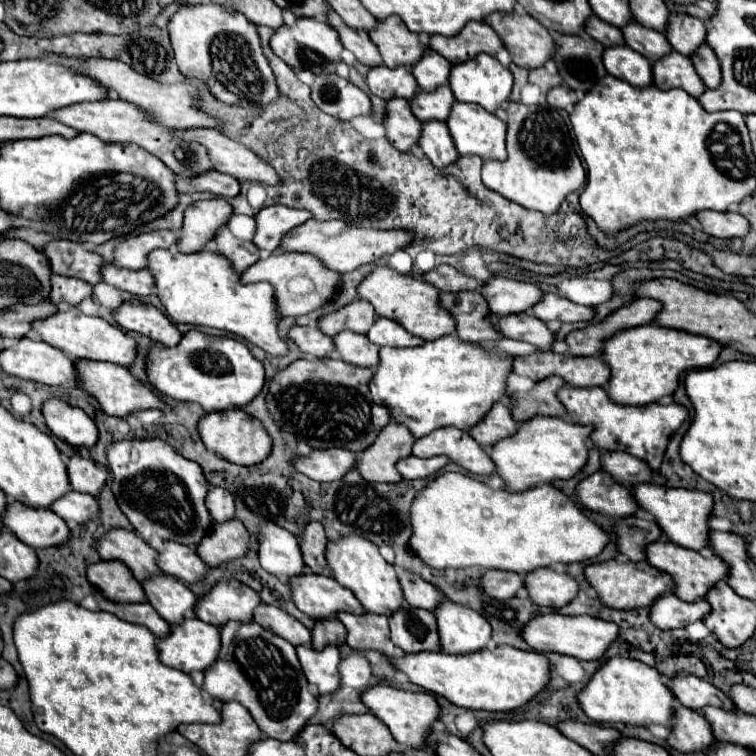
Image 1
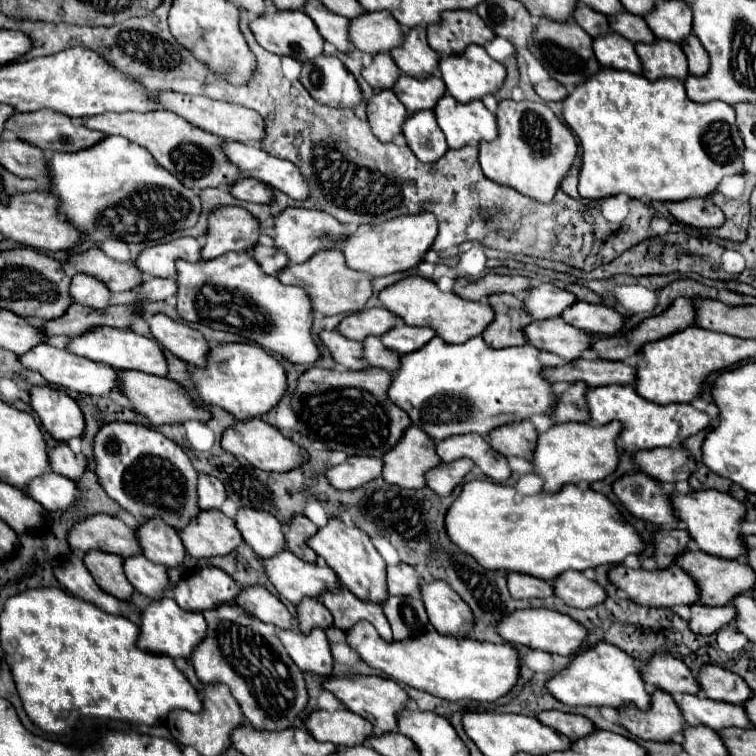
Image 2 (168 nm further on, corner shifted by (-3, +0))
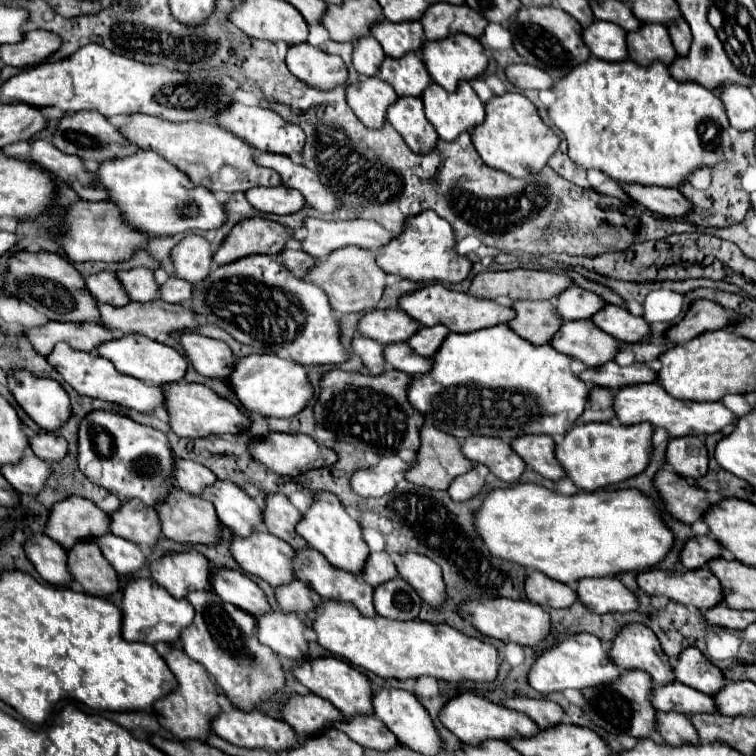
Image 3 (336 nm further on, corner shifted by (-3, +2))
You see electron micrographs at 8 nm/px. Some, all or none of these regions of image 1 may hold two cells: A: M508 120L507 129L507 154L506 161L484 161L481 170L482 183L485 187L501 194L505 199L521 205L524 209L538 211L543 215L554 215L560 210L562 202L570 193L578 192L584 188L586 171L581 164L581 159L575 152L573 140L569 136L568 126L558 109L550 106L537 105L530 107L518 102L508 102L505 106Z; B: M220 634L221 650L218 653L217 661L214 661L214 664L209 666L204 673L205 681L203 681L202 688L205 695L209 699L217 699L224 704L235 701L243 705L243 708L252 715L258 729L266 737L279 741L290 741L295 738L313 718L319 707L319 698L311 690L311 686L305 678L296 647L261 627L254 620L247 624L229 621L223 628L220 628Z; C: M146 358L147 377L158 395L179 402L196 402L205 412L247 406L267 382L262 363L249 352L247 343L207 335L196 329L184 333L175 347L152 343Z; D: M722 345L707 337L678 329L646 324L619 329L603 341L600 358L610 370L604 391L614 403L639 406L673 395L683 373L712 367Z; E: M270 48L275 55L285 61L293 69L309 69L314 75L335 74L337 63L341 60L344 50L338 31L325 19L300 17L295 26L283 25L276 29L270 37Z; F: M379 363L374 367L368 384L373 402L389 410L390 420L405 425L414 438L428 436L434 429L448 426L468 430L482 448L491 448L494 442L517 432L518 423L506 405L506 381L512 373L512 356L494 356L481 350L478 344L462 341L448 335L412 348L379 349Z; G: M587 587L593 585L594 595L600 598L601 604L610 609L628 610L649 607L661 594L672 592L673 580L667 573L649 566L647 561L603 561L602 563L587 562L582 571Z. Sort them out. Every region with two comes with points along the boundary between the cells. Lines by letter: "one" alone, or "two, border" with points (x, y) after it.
A: one
B: one
C: one
D: one
E: one
F: two, border (504, 400), (497, 400), (468, 430)
G: one

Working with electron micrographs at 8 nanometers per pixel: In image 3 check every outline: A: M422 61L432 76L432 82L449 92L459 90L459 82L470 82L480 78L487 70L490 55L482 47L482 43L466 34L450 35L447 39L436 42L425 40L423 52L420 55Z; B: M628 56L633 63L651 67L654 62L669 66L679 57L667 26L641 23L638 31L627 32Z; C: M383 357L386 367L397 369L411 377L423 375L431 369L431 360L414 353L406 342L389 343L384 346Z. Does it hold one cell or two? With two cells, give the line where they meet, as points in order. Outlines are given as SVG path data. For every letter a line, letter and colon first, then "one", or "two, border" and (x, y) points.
A: one
B: one
C: one

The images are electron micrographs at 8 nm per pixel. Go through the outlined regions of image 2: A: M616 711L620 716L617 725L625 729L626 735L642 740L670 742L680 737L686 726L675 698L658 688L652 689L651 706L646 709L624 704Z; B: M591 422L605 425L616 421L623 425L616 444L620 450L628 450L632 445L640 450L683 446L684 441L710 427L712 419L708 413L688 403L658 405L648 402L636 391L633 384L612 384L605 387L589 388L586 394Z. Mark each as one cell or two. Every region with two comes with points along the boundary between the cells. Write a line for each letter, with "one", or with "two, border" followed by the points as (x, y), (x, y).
A: one
B: one

